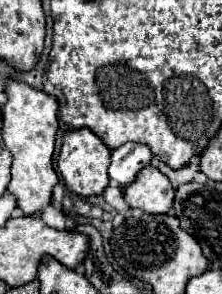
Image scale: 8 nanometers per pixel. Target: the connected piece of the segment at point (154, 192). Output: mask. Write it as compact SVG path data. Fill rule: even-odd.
M147 166L139 172L139 178L127 188L125 202L131 208L139 208L147 214L167 214L173 208L173 186L157 168Z

